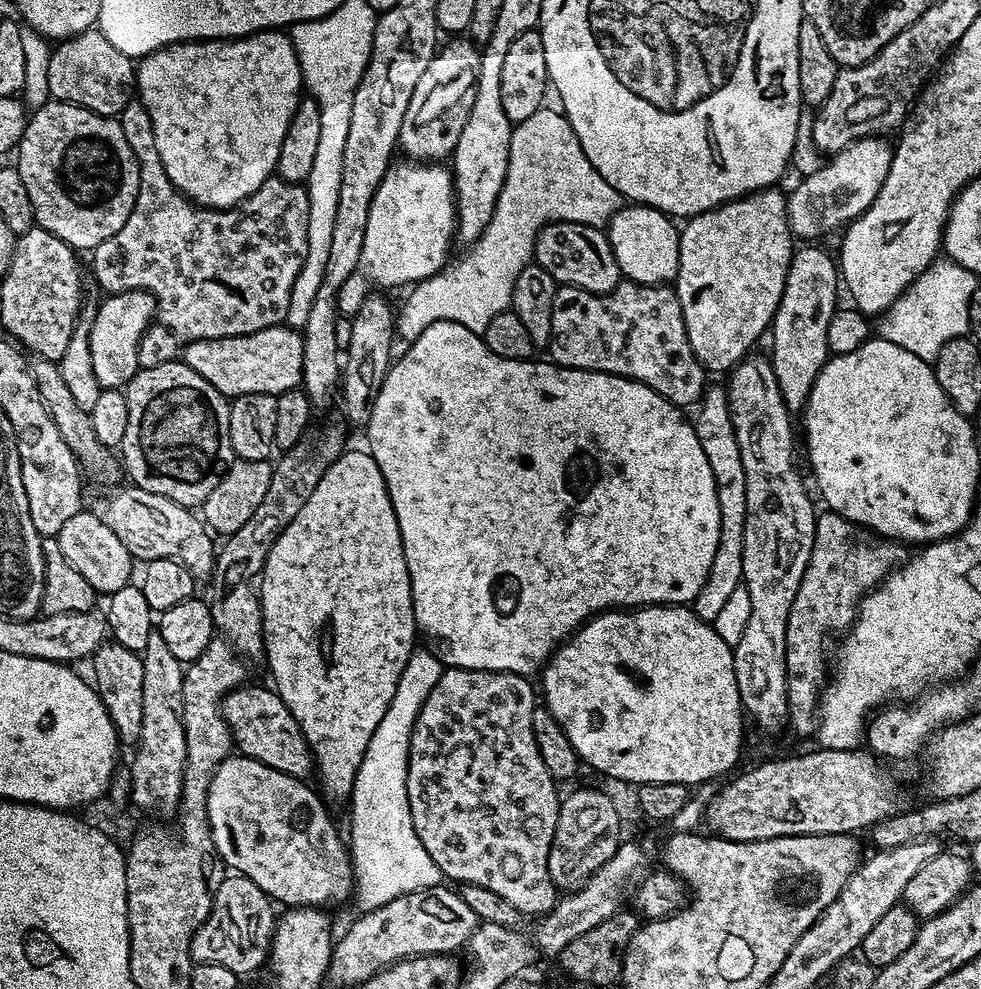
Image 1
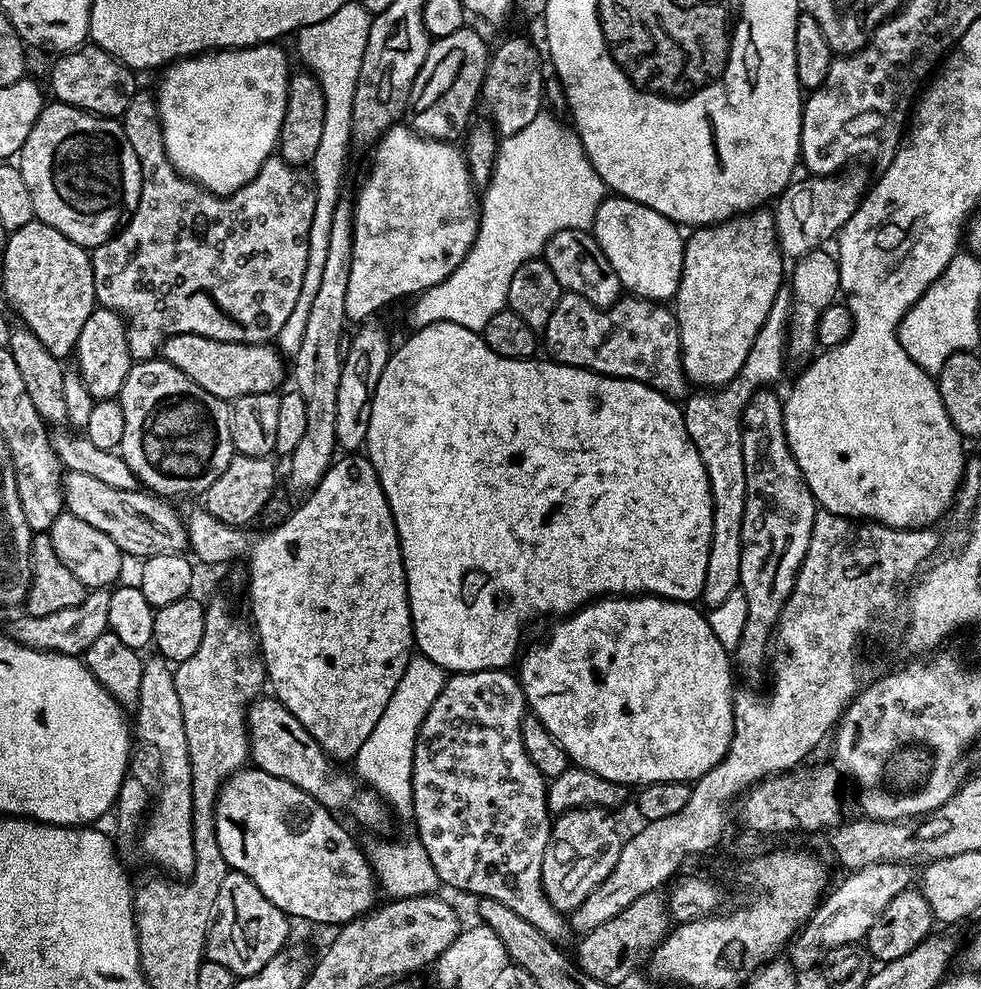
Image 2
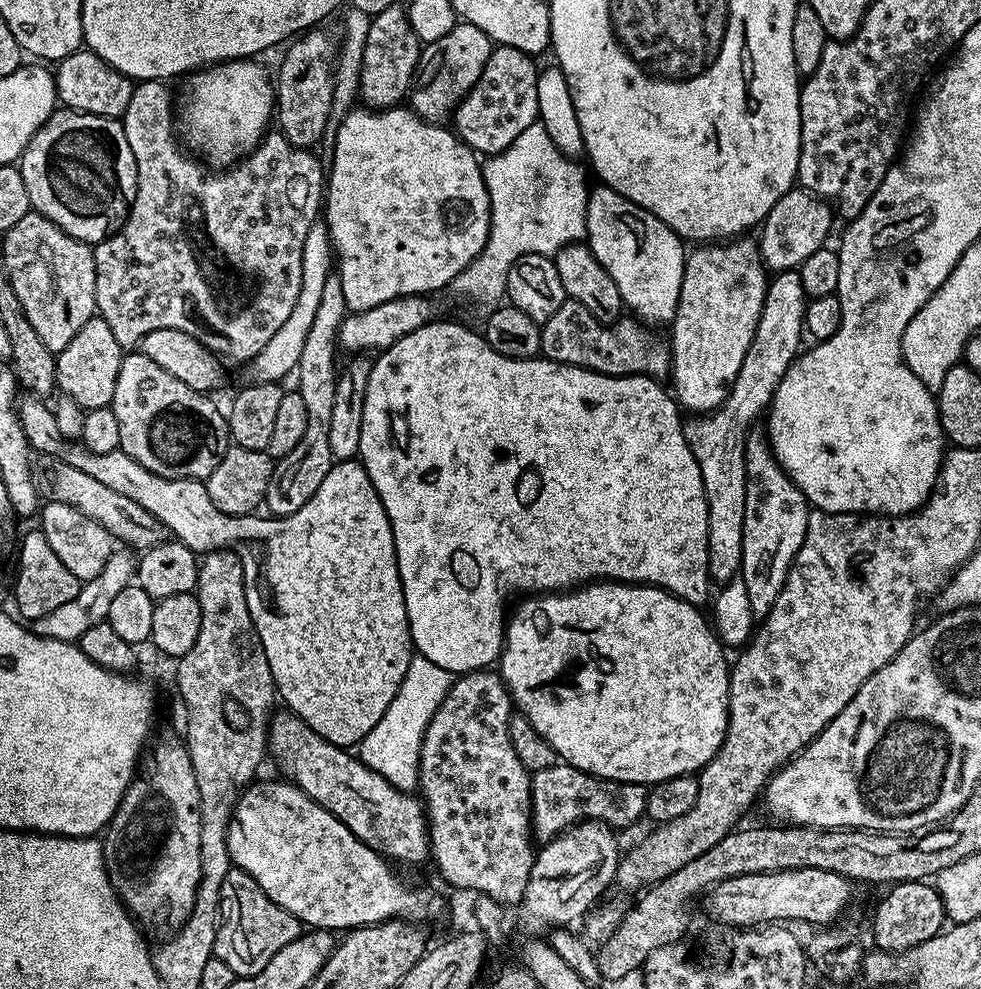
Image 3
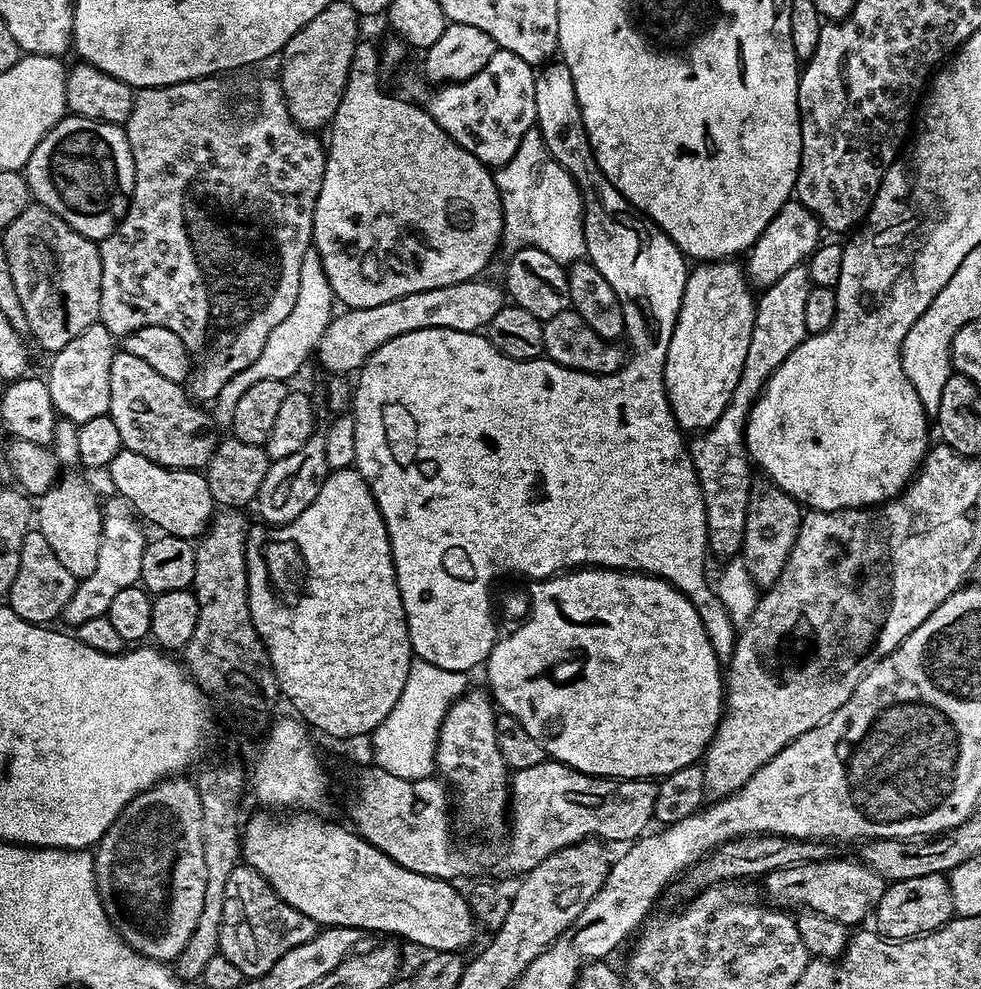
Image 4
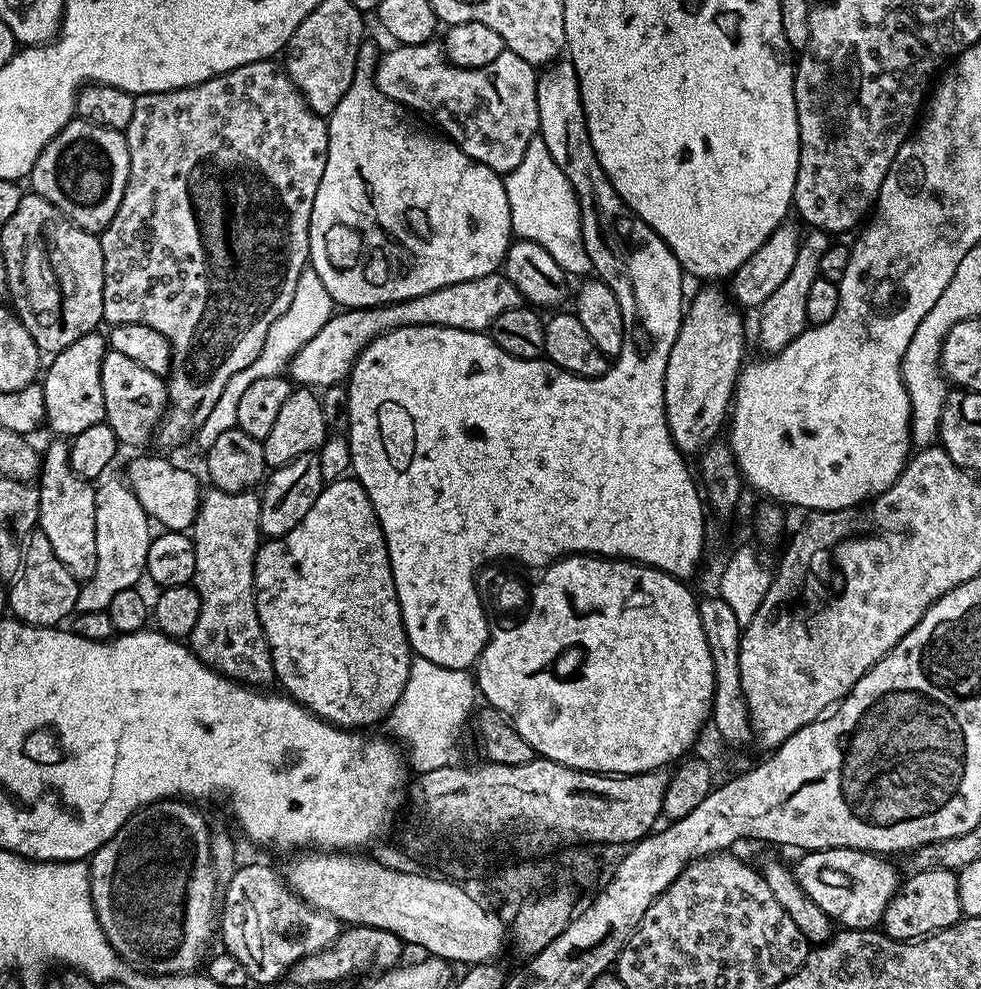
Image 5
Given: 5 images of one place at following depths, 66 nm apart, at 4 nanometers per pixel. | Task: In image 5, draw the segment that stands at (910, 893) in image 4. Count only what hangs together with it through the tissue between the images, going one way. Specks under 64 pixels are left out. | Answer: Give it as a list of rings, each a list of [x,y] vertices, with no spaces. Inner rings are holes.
[[[950,868],[912,872],[894,894],[882,921],[882,931],[891,940],[923,940],[936,932],[959,924],[962,919],[958,898],[958,875]]]

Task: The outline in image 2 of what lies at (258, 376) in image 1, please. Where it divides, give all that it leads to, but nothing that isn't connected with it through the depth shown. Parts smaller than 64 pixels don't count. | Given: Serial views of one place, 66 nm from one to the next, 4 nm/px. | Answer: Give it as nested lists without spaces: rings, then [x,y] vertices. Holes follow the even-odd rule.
[[[178,334],[169,336],[162,349],[163,359],[168,360],[178,370],[182,370],[198,386],[210,390],[220,400],[231,402],[246,394],[276,392],[286,380],[286,360],[271,343],[235,344],[211,340],[198,334]]]

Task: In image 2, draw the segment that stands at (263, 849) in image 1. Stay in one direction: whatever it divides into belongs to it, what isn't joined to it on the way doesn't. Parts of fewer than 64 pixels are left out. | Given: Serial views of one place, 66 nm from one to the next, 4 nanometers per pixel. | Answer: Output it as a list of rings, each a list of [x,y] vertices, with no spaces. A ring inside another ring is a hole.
[[[245,766],[220,787],[216,803],[218,846],[229,869],[246,874],[285,916],[297,916],[312,924],[343,926],[373,911],[378,885],[365,849],[360,849],[355,838],[335,819],[339,820],[298,786],[274,778],[274,774],[266,774],[261,768]]]

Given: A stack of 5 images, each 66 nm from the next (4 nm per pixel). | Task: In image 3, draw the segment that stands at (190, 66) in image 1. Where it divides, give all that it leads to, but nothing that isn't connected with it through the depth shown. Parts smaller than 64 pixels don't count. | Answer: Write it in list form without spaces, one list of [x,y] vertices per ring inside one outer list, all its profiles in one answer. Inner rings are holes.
[[[256,58],[225,60],[223,64],[199,69],[183,81],[185,82],[184,89],[178,92],[178,128],[182,133],[183,143],[193,153],[203,157],[209,165],[231,165],[241,154],[255,148],[264,139],[273,123],[276,110],[276,89],[270,79],[270,72],[267,72],[259,64],[260,62]]]

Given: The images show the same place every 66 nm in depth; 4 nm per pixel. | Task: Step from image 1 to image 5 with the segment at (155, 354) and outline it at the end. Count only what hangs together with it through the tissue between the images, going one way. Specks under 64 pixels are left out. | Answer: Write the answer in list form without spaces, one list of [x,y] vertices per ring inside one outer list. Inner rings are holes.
[[[275,59],[259,60],[250,62],[246,66],[238,66],[226,74],[218,74],[201,84],[195,84],[189,88],[175,88],[169,92],[145,92],[144,95],[136,97],[134,102],[134,118],[130,118],[130,126],[126,129],[128,137],[128,149],[130,150],[130,174],[126,182],[126,190],[122,194],[122,202],[118,206],[118,214],[114,214],[112,221],[104,227],[103,232],[99,233],[100,245],[102,246],[102,258],[104,259],[104,285],[102,286],[102,310],[104,311],[104,320],[109,325],[125,324],[126,322],[138,322],[142,326],[154,326],[158,334],[167,338],[168,344],[172,347],[172,362],[174,372],[180,376],[188,376],[193,372],[196,377],[192,384],[196,388],[213,388],[219,390],[226,386],[228,376],[238,374],[238,370],[246,370],[258,354],[262,354],[262,342],[266,342],[266,334],[270,326],[282,314],[286,314],[286,306],[294,298],[294,286],[298,286],[298,274],[309,263],[308,259],[308,235],[310,234],[310,214],[314,210],[314,194],[318,194],[318,182],[322,182],[322,170],[326,170],[326,154],[328,153],[328,126],[325,117],[318,116],[306,106],[302,94],[294,86],[288,73]]]

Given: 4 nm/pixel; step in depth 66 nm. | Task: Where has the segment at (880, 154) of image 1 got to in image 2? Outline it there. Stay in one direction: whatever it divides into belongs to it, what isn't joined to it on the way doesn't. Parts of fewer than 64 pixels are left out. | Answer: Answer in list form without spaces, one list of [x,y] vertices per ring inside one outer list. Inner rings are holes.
[[[845,170],[835,176],[813,176],[797,179],[780,193],[774,204],[776,235],[780,250],[788,258],[799,258],[816,249],[823,249],[827,240],[837,235],[858,210],[870,180],[856,170]]]

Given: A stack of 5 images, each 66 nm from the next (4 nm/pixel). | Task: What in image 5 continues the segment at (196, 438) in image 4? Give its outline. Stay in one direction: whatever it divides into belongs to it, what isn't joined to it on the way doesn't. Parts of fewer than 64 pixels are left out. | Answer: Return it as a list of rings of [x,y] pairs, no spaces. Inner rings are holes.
[[[111,350],[105,351],[104,357],[102,358],[102,398],[104,399],[104,420],[114,430],[116,439],[121,445],[144,444],[147,440],[151,441],[153,439],[156,429],[160,427],[160,421],[165,419],[166,412],[164,412],[164,407],[167,409],[170,404],[170,391],[168,392],[168,388],[164,383],[166,383],[165,377],[154,374],[150,370],[146,370],[146,366],[138,366],[138,362],[134,362],[130,358],[126,358],[124,355],[118,354],[117,352]]]

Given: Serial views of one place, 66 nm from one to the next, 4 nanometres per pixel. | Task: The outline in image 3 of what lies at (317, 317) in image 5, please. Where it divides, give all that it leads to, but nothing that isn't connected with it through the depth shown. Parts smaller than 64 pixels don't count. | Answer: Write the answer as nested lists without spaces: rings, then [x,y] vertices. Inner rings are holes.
[[[317,222],[310,226],[310,234],[306,234],[306,242],[302,246],[302,286],[298,290],[298,302],[294,310],[290,310],[290,318],[278,326],[278,334],[266,342],[266,346],[251,361],[250,368],[257,381],[280,382],[283,376],[291,377],[298,366],[298,358],[302,358],[302,346],[306,336],[310,334],[310,326],[314,323],[314,314],[318,311],[318,302],[322,299],[322,288],[326,286],[326,278],[334,268],[332,240],[328,237],[328,226]]]

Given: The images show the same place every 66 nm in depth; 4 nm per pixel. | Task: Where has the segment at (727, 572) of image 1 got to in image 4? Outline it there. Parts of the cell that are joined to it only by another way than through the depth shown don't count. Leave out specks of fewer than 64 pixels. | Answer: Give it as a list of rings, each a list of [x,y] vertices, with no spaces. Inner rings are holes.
[[[799,264],[794,266],[794,270],[782,274],[774,286],[759,293],[754,330],[750,334],[750,350],[746,350],[746,362],[742,366],[738,386],[734,386],[732,401],[726,406],[722,418],[714,422],[714,426],[691,437],[692,461],[706,506],[709,553],[721,552],[727,558],[741,555],[746,534],[746,506],[750,502],[750,490],[754,483],[754,468],[749,460],[748,449],[744,447],[744,427],[748,424],[752,404],[768,385],[768,379],[809,335],[806,330],[806,297],[810,295],[812,287],[814,285],[807,267]]]

